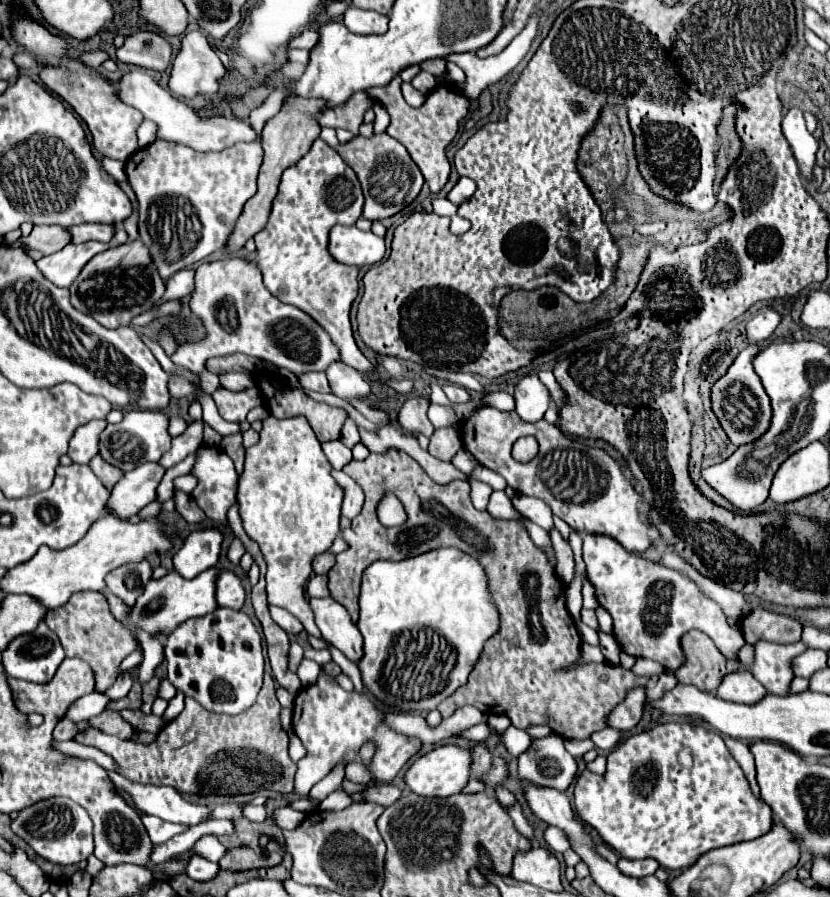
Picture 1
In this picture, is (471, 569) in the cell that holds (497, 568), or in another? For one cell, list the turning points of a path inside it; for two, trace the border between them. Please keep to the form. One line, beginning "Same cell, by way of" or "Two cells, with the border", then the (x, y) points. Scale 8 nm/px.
Two cells, with the border (419, 555), (439, 549), (440, 547), (457, 547), (477, 557), (477, 560), (485, 567), (485, 572), (488, 574), (489, 588), (500, 612), (500, 623)

